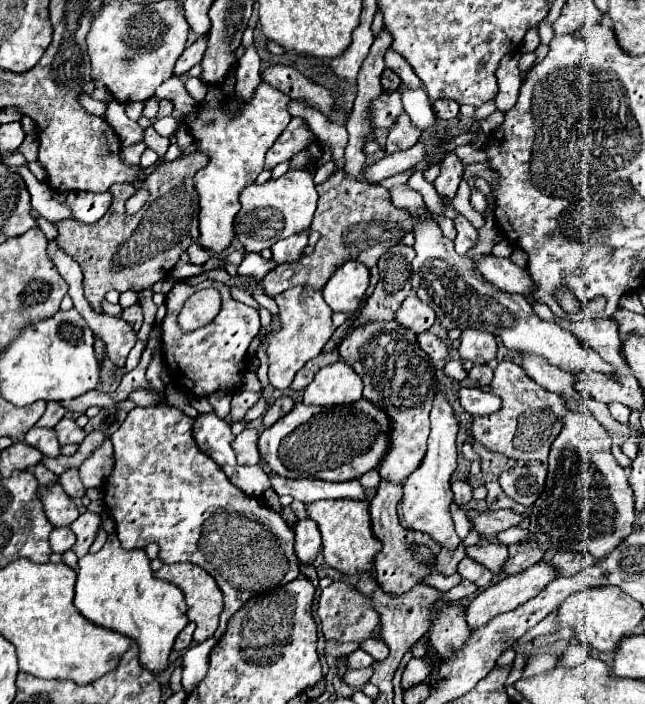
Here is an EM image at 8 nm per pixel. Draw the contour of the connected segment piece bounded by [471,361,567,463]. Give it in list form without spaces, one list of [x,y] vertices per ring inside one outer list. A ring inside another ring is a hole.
[[[501,361],[497,365],[491,381],[491,393],[503,399],[503,409],[491,417],[473,417],[473,437],[487,449],[503,453],[511,459],[547,461],[549,445],[555,441],[563,425],[563,413],[567,411],[563,399],[547,389],[541,389],[533,379],[525,377],[525,371],[519,365],[511,361]]]

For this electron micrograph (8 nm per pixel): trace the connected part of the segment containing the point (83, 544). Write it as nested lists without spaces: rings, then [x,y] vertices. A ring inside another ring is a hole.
[[[86,511],[81,514],[71,525],[70,528],[77,535],[77,541],[75,545],[71,547],[75,551],[77,557],[83,557],[87,555],[91,543],[95,541],[97,533],[99,533],[99,527],[101,527],[101,517],[93,511]]]

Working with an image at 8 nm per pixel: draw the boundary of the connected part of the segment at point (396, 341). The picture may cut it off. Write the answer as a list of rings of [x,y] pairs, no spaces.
[[[395,319],[393,321],[373,321],[373,323],[365,323],[355,327],[345,339],[343,343],[337,347],[339,355],[361,375],[365,389],[363,389],[363,397],[373,401],[375,405],[381,405],[391,421],[393,421],[393,431],[391,431],[391,447],[389,453],[385,455],[383,463],[381,463],[381,477],[389,483],[397,483],[403,485],[407,481],[407,477],[421,465],[425,451],[427,451],[427,435],[429,435],[429,413],[431,413],[431,403],[433,403],[433,393],[437,389],[437,375],[435,375],[435,367],[431,365],[431,357],[419,347],[417,335],[399,325]]]

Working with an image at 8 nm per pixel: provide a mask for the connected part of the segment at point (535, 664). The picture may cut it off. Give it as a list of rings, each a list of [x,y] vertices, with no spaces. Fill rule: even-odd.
[[[550,654],[533,656],[524,668],[522,676],[535,676],[543,672],[549,672],[559,662],[559,659]]]

